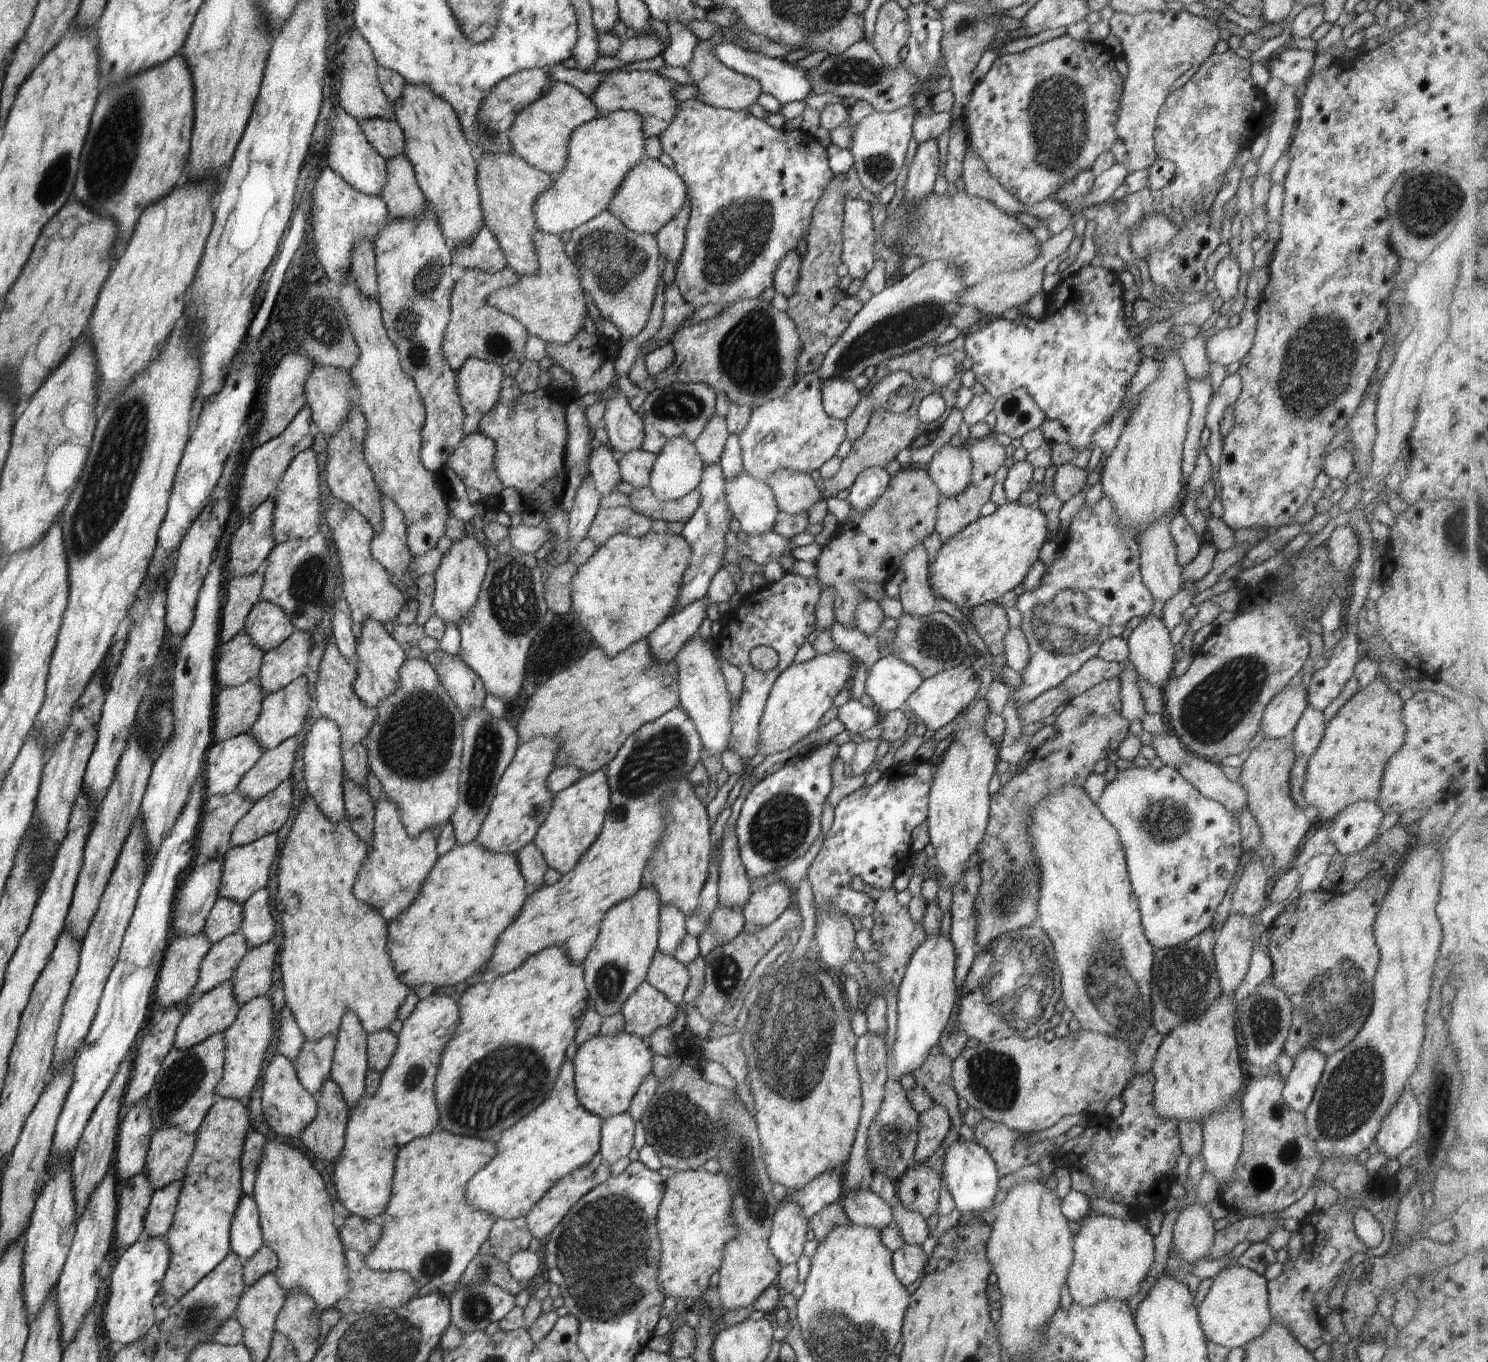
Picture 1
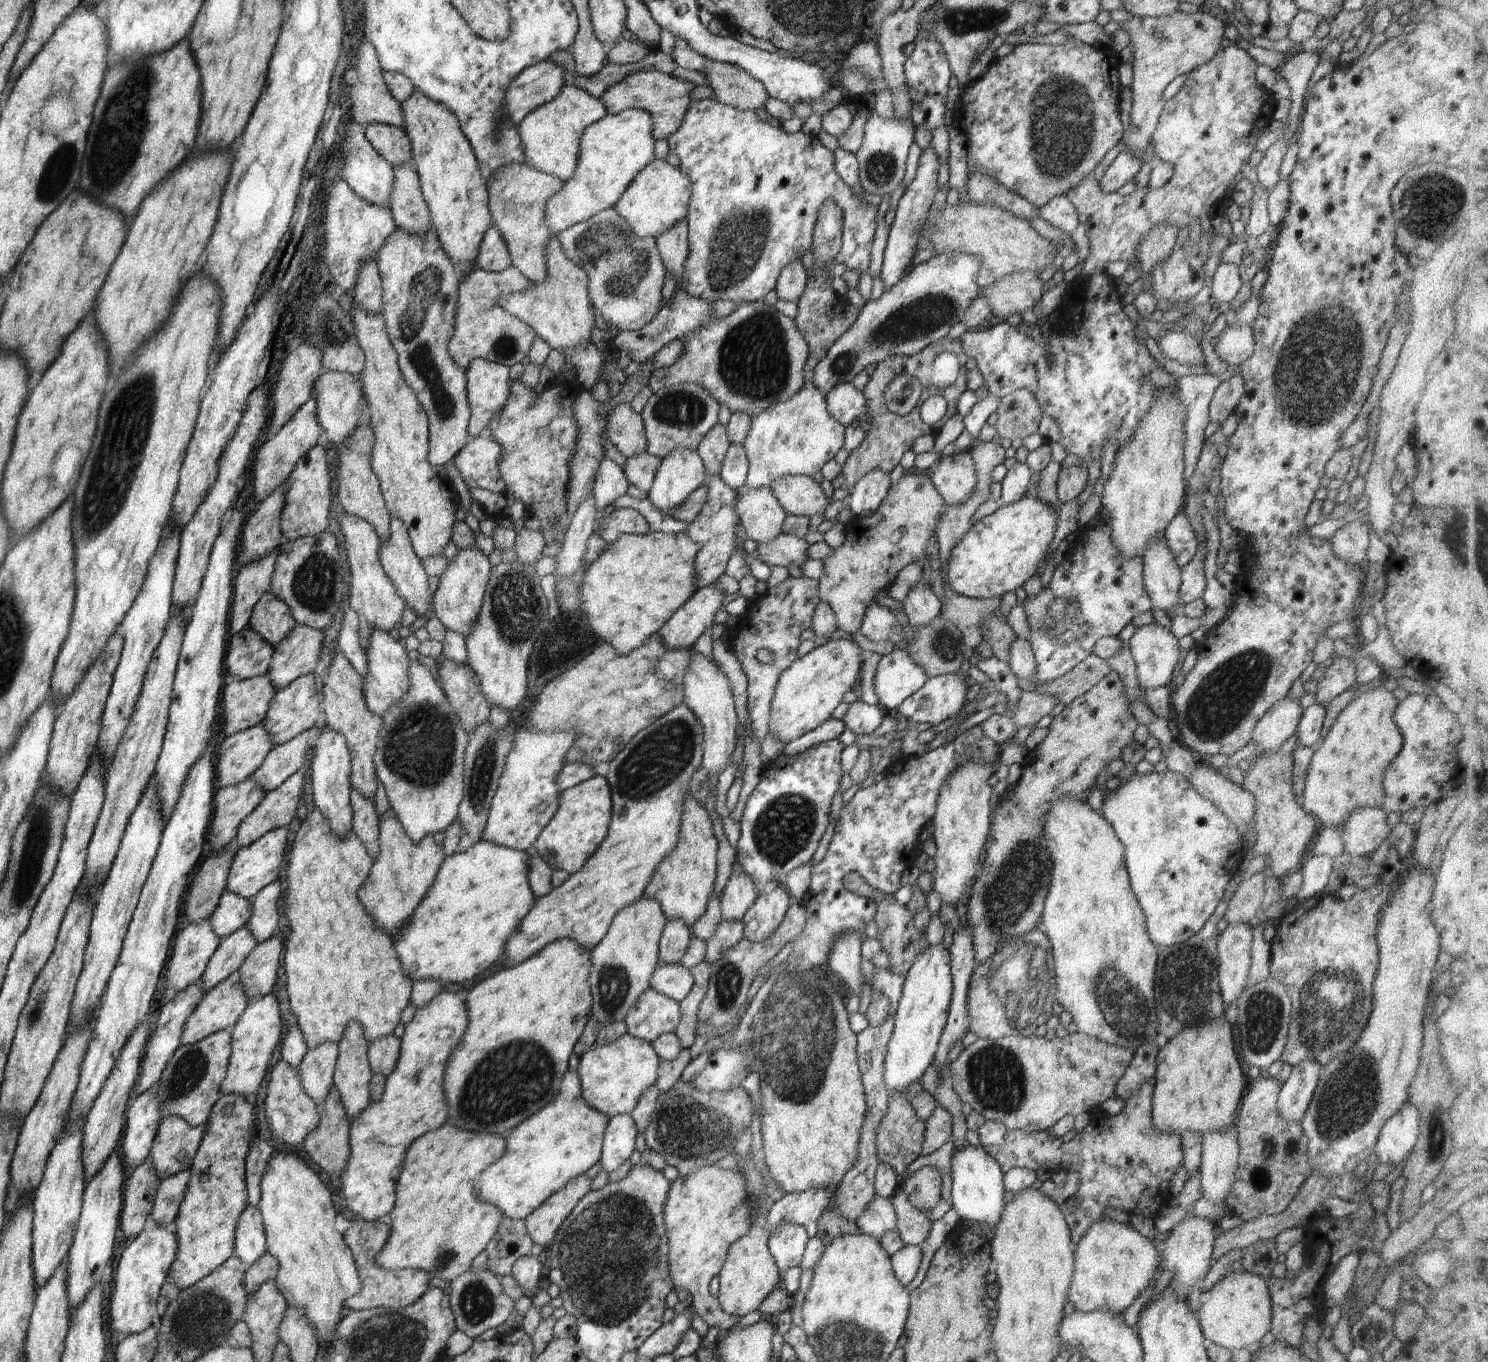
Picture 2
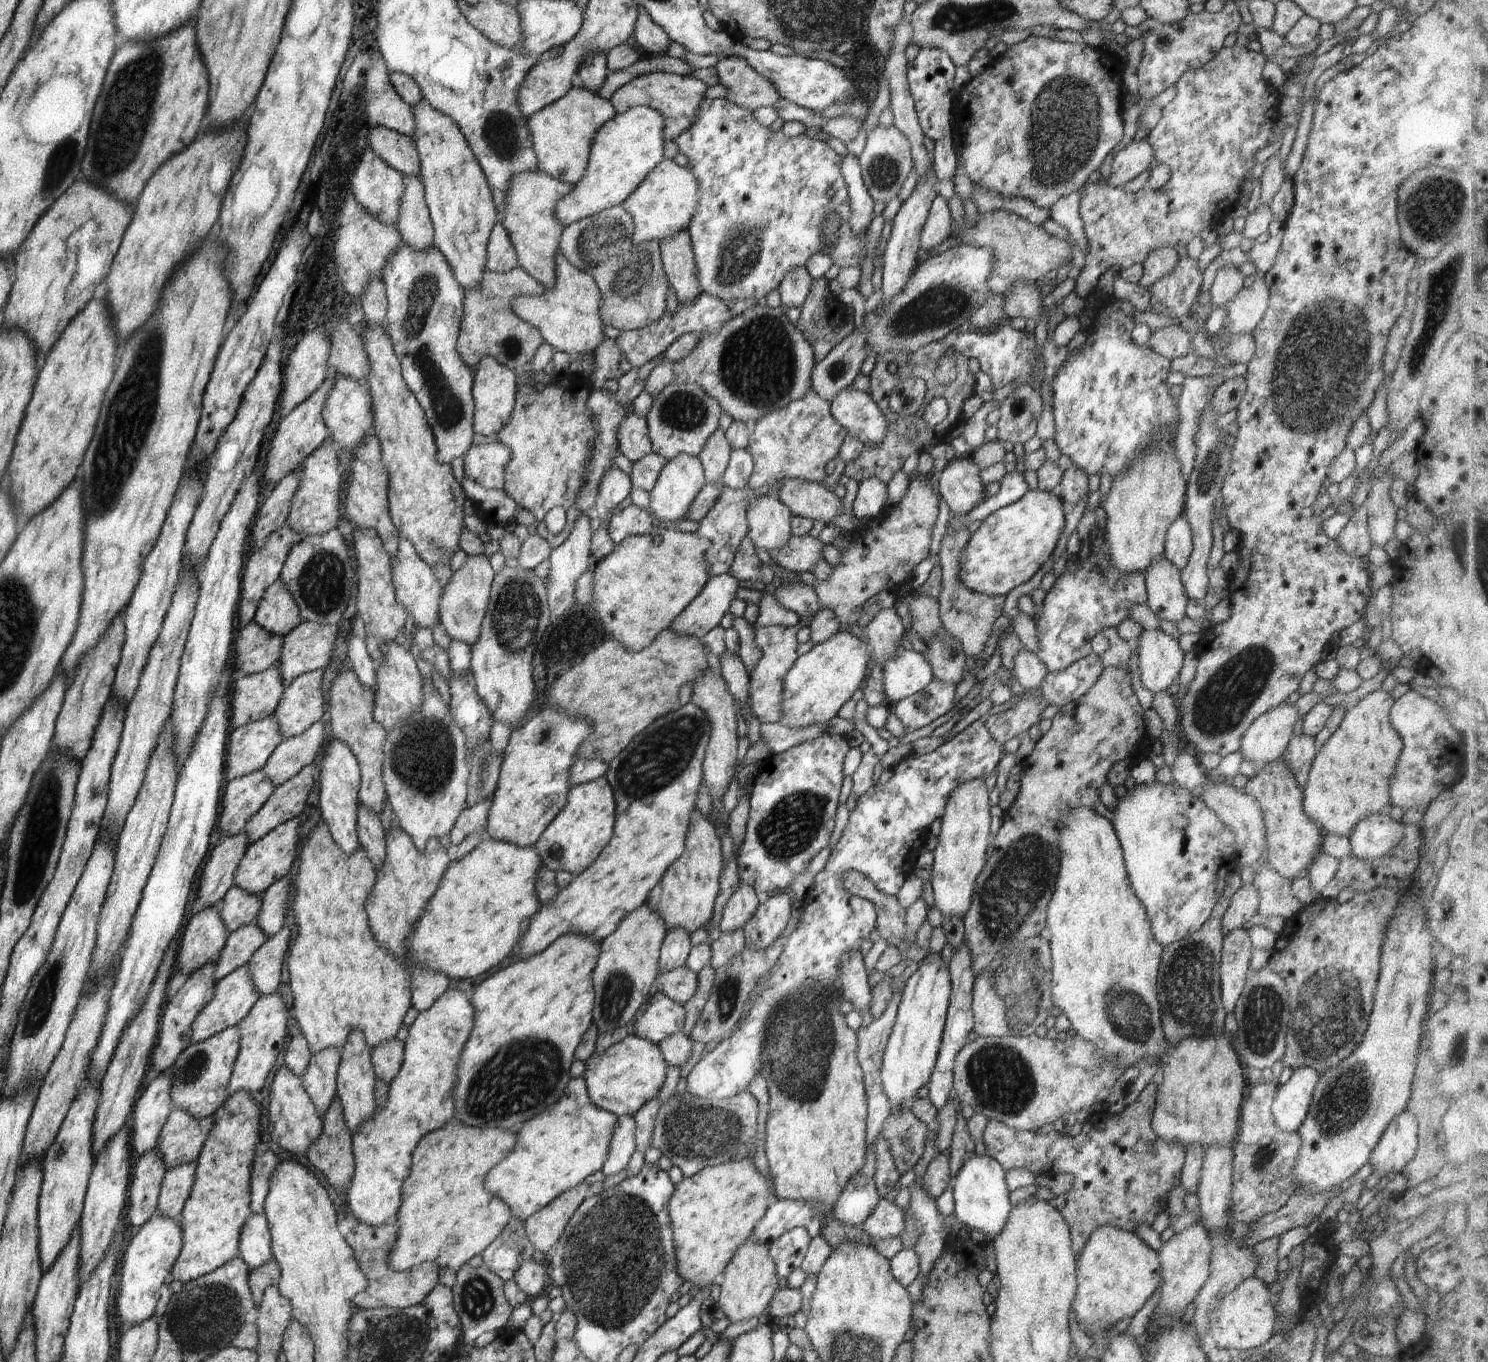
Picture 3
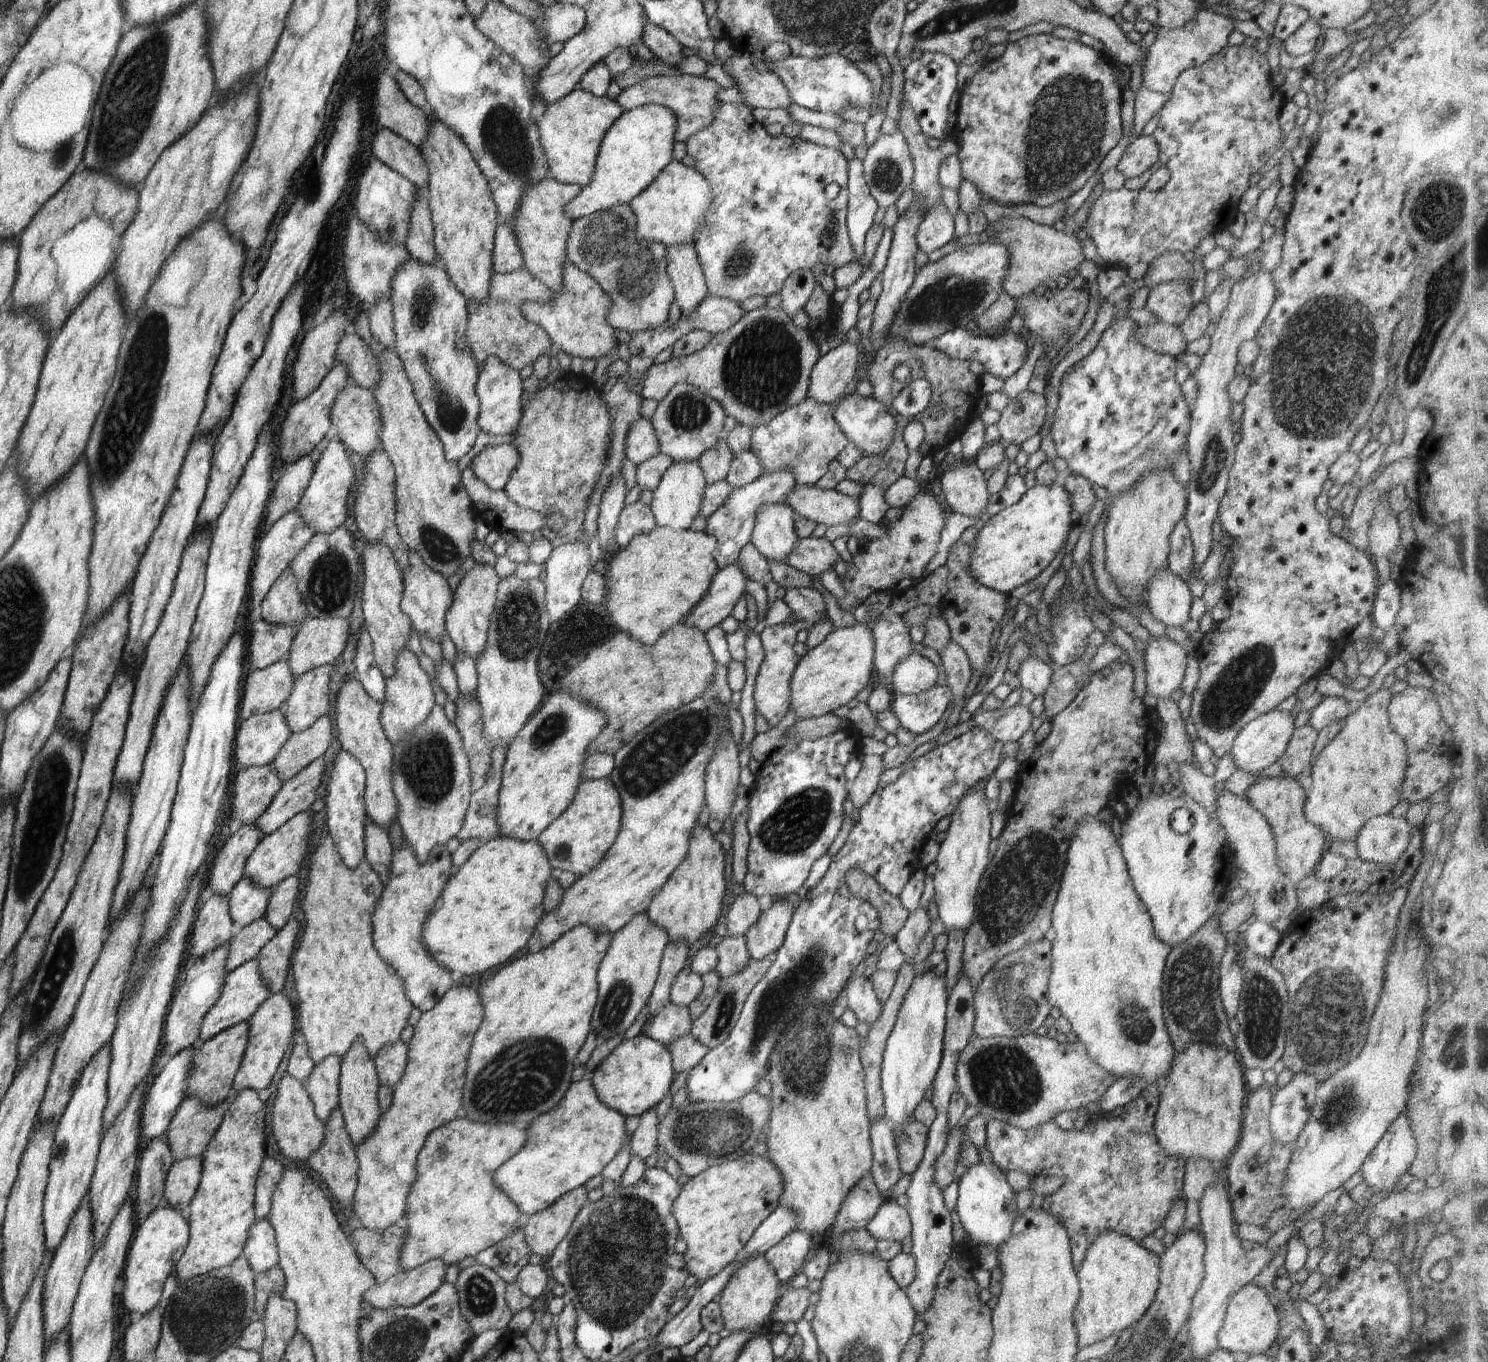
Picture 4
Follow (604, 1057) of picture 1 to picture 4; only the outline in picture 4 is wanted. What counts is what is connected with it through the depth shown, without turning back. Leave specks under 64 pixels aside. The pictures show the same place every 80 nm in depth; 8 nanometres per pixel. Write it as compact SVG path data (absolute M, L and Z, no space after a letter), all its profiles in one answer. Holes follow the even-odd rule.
M642 1033L634 1038L622 1041L589 1075L592 1086L600 1102L608 1108L627 1116L638 1116L645 1110L656 1108L657 1104L668 1093L675 1077L672 1057L665 1045L652 1040Z

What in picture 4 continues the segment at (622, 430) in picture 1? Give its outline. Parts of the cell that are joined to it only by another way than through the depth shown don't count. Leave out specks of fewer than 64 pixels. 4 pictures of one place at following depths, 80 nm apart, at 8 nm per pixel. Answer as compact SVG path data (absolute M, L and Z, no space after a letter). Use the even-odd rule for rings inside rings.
M640 417L630 425L625 438L625 458L639 465L659 453L659 444L649 420Z

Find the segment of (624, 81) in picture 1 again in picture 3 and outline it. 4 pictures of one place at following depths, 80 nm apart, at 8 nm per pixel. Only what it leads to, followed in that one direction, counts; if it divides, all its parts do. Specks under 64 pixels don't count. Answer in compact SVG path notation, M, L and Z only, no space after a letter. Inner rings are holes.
M656 71L650 74L634 77L630 82L619 87L610 97L614 110L623 113L632 107L653 108L664 115L663 137L666 141L673 141L695 121L695 112L700 101L704 98L704 91L709 86L692 76Z

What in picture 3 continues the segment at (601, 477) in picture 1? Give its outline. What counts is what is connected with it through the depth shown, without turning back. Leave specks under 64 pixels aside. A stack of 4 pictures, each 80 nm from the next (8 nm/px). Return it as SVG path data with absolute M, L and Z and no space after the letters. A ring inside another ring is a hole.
M616 464L610 465L604 471L597 488L594 514L603 521L610 514L610 509L620 506L620 502L628 498L631 490L630 477Z

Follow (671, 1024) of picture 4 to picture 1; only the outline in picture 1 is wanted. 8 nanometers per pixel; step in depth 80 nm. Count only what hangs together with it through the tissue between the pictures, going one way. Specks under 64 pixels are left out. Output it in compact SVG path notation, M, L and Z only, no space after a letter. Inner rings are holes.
M646 980L640 983L621 1008L625 1031L640 1038L650 1036L657 1028L668 1027L677 1011L678 1007Z

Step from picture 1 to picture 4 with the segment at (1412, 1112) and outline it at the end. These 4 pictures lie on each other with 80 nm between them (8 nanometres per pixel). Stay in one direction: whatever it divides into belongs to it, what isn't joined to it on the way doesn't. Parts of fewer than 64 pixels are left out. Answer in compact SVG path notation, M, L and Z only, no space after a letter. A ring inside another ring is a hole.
M1402 1113L1384 1133L1380 1142L1374 1147L1370 1156L1364 1161L1361 1166L1362 1176L1364 1181L1368 1182L1369 1188L1373 1193L1383 1190L1392 1190L1400 1177L1408 1172L1412 1161L1417 1155L1417 1140L1415 1139L1414 1131L1412 1130L1409 1116Z

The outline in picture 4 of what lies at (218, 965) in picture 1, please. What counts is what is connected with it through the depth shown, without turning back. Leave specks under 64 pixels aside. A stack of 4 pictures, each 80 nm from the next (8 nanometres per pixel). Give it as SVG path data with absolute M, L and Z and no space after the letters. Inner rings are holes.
M264 917L243 926L242 930L228 942L229 951L225 962L227 972L232 972L244 963L255 959L262 947L270 942L275 934L276 931Z

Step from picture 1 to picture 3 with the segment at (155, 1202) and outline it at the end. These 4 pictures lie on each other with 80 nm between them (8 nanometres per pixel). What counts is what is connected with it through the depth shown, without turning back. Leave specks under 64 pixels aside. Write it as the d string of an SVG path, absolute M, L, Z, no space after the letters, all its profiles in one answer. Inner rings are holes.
M197 1162L180 1165L165 1172L158 1199L158 1213L179 1222L181 1210L195 1181Z

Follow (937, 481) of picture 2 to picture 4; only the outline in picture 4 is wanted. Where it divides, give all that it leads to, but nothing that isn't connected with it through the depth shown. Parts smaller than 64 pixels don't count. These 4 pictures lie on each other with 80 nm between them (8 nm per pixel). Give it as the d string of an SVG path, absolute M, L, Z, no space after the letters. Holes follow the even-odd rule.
M963 461L945 467L941 488L952 513L972 518L983 513L991 495L983 471L976 463Z

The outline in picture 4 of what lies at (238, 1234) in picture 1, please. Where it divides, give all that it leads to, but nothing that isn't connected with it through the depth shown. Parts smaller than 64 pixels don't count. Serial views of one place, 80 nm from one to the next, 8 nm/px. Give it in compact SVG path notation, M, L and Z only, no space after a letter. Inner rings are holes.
M256 1219L252 1223L242 1256L250 1263L255 1273L278 1267L279 1254L275 1232L268 1219Z

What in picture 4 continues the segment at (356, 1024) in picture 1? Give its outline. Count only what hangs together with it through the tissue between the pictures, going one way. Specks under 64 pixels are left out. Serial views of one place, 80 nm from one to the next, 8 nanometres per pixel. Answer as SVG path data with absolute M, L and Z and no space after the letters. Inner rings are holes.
M356 1039L348 1052L341 1058L338 1108L343 1114L346 1130L354 1144L359 1145L376 1128L382 1114L377 1094L380 1086L373 1057L366 1050L364 1043Z

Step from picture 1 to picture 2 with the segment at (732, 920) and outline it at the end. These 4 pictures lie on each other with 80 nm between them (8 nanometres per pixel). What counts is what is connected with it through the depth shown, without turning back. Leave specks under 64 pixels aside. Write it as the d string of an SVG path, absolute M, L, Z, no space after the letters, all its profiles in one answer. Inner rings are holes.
M722 918L713 936L705 940L704 961L708 964L718 960L723 952L734 946L743 937L743 922Z

